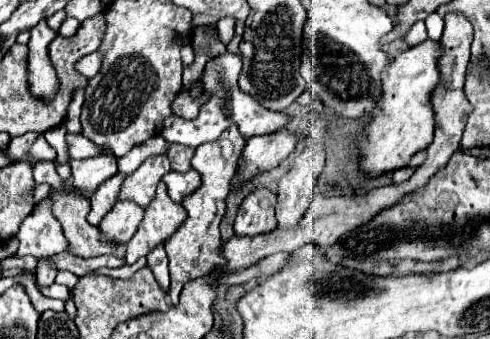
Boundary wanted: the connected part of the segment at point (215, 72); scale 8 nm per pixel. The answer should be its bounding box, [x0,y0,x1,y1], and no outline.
[162,51,288,147]

